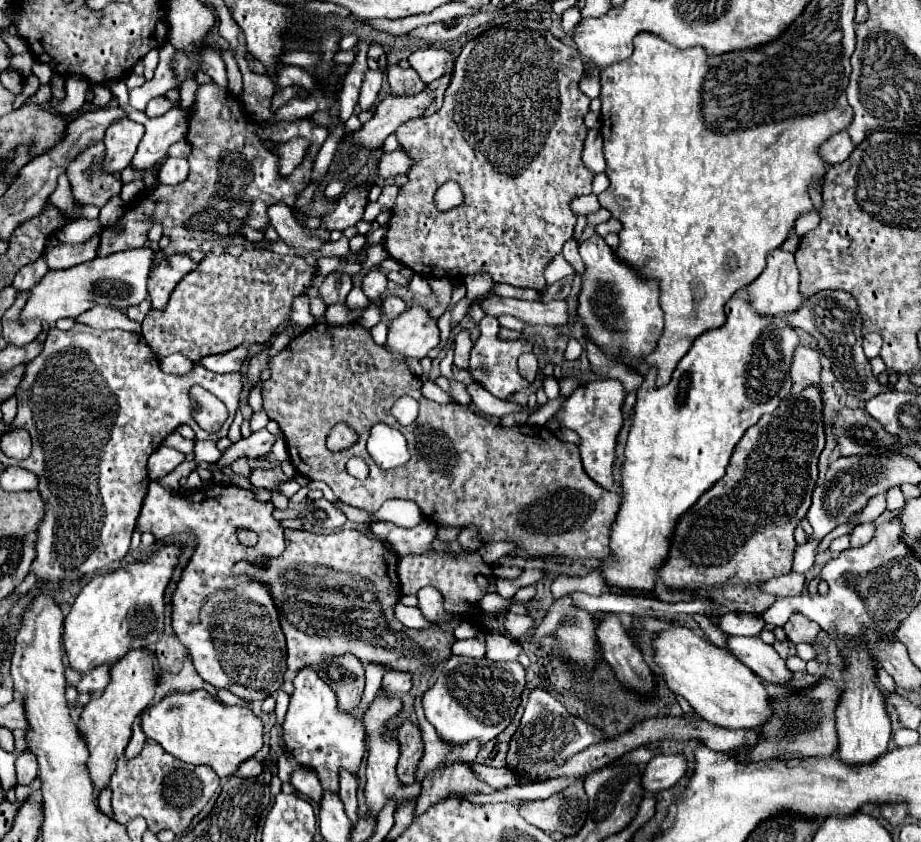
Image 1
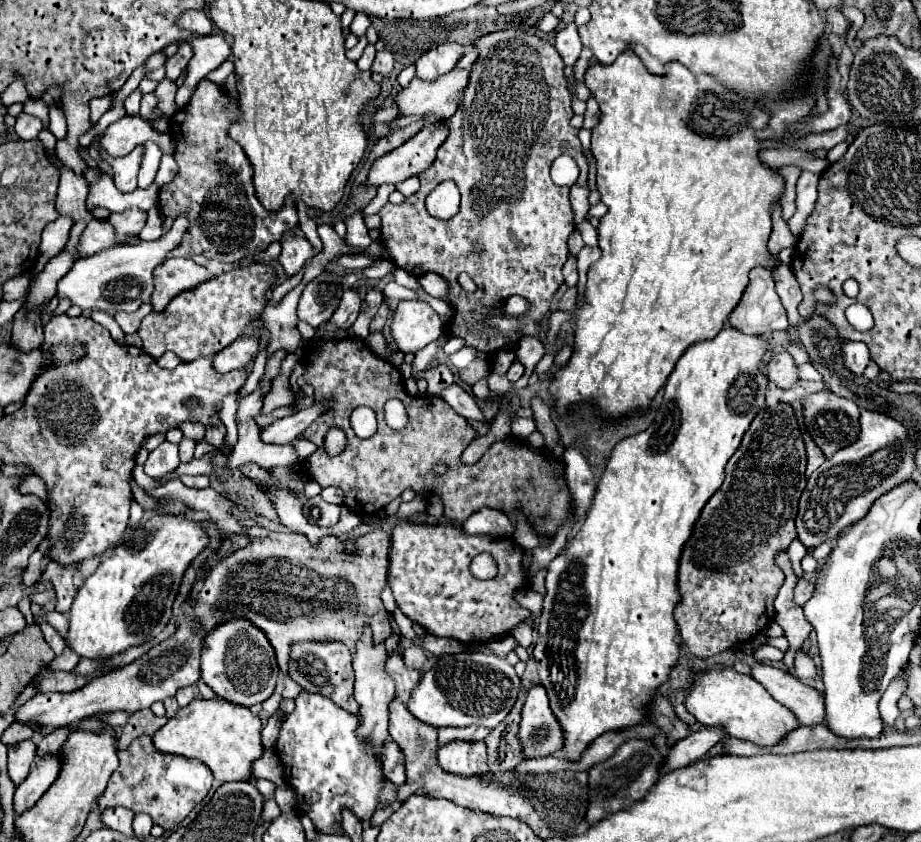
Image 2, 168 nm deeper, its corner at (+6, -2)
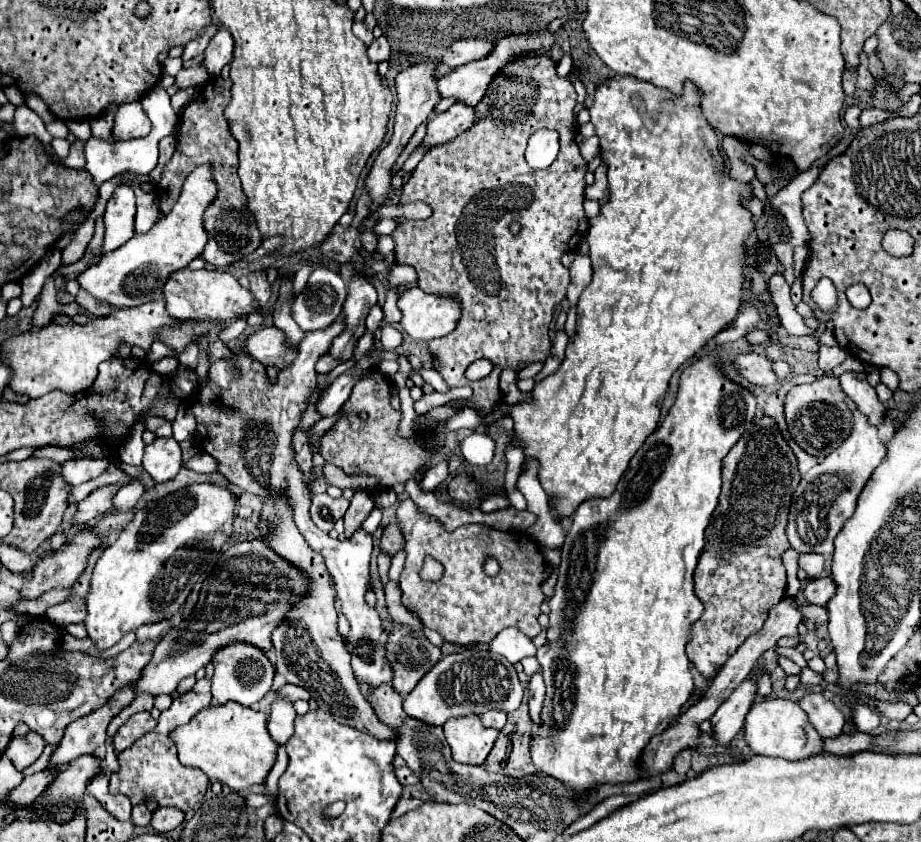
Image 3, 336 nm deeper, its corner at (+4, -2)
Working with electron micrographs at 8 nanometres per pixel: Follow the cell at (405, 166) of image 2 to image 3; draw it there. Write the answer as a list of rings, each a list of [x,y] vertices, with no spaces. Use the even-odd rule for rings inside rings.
[[[453,104],[449,110],[435,114],[433,120],[427,124],[427,136],[419,148],[431,150],[435,146],[447,144],[449,140],[457,138],[461,132],[471,128],[473,124],[473,108],[465,104]]]

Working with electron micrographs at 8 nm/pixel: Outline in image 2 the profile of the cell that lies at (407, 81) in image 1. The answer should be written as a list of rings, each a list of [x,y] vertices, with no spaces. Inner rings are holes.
[[[379,50],[373,64],[371,64],[371,72],[379,72],[379,74],[389,74],[393,70],[393,56],[387,50]]]

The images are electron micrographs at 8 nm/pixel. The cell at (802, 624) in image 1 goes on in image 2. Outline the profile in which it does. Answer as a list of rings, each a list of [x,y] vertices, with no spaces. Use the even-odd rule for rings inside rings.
[[[779,552],[777,564],[783,566],[785,584],[781,586],[779,596],[775,600],[775,612],[777,612],[775,614],[775,622],[785,630],[785,638],[789,640],[789,652],[785,654],[783,662],[785,662],[787,670],[791,672],[791,676],[795,676],[793,674],[795,672],[795,668],[793,668],[795,652],[797,652],[797,648],[803,646],[803,642],[811,634],[813,626],[807,622],[807,618],[803,614],[803,608],[793,602],[793,588],[797,584],[797,576],[791,570],[791,562],[787,558],[787,552]]]

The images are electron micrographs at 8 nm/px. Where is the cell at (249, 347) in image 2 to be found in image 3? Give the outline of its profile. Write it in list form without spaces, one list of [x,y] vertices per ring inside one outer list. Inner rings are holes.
[[[261,328],[245,340],[249,356],[259,360],[265,366],[285,368],[295,358],[295,352],[285,352],[285,336],[279,328]]]

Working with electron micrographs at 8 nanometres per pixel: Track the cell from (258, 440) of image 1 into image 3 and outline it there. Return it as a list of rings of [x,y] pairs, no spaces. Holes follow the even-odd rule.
[[[365,332],[361,338],[359,338],[359,342],[357,342],[357,350],[355,350],[355,354],[353,354],[353,360],[355,360],[355,364],[347,370],[347,372],[343,372],[339,378],[335,378],[323,392],[321,392],[321,396],[319,396],[319,400],[317,400],[317,412],[325,418],[325,416],[335,416],[337,412],[339,412],[339,408],[347,402],[347,398],[349,398],[349,392],[351,392],[351,388],[353,388],[353,382],[359,378],[359,374],[367,368],[373,368],[373,366],[377,366],[371,358],[367,358],[365,356],[365,352],[373,346],[373,342],[375,342],[375,338],[369,334],[369,332]]]

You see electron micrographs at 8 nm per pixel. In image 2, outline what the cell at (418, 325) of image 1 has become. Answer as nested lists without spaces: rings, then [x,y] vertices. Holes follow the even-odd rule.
[[[401,300],[393,312],[393,340],[401,352],[417,352],[437,340],[443,330],[439,314],[419,300]]]

